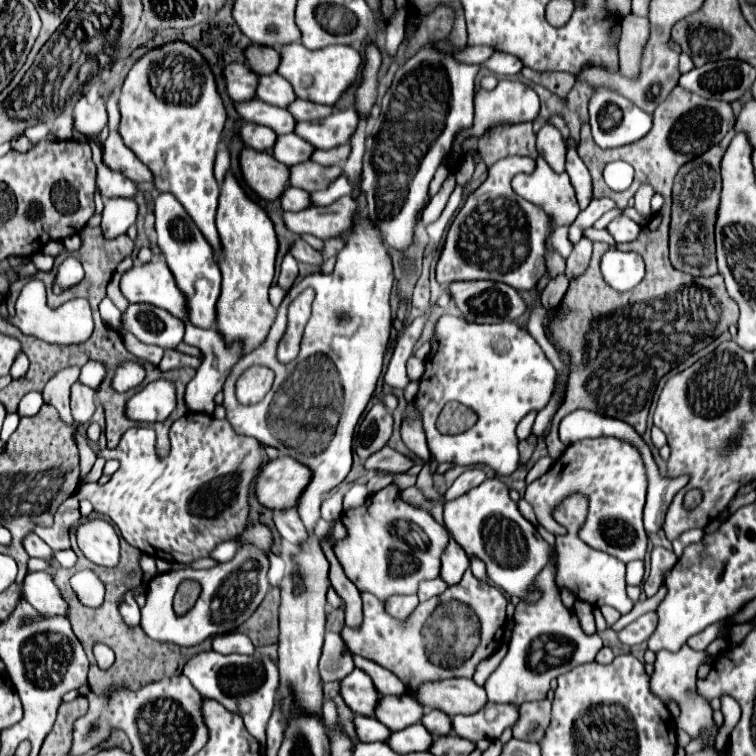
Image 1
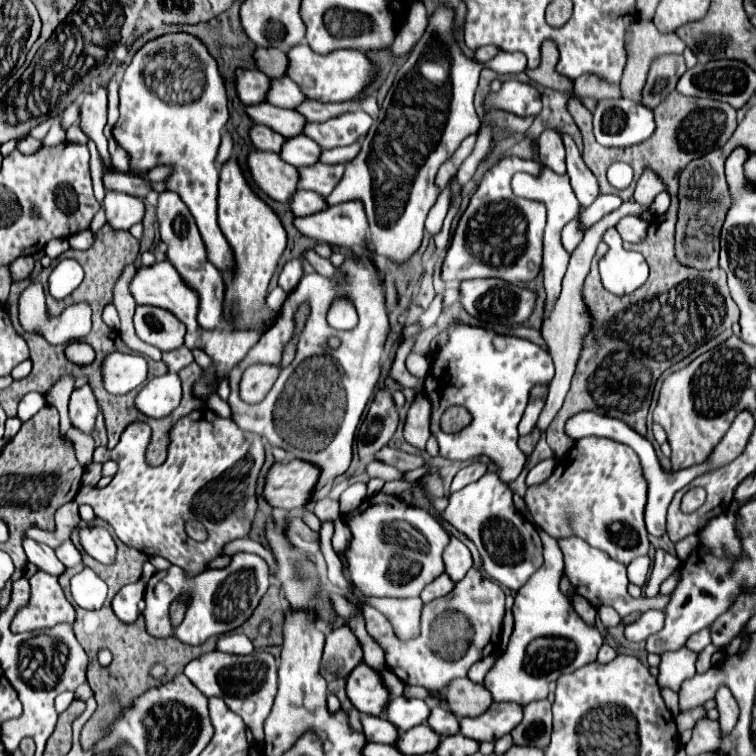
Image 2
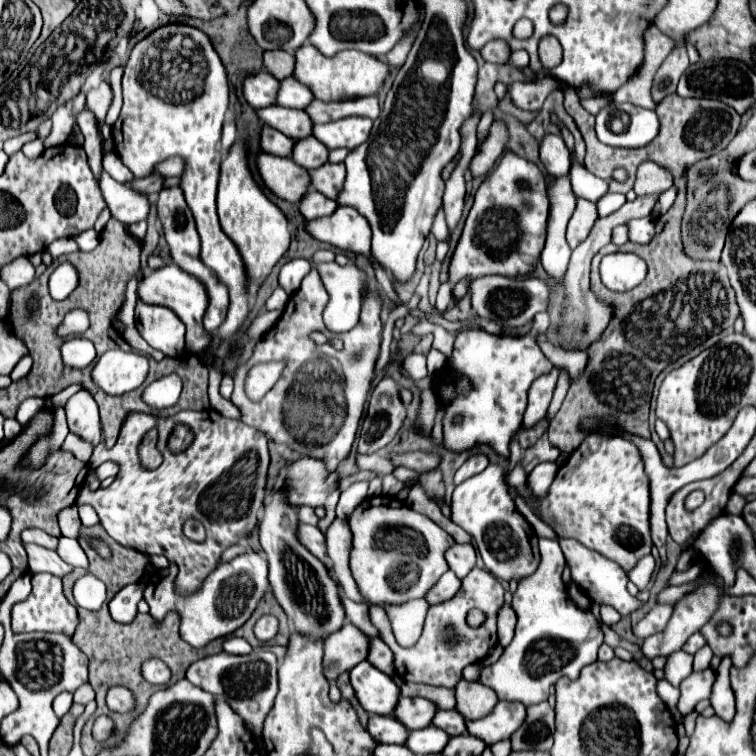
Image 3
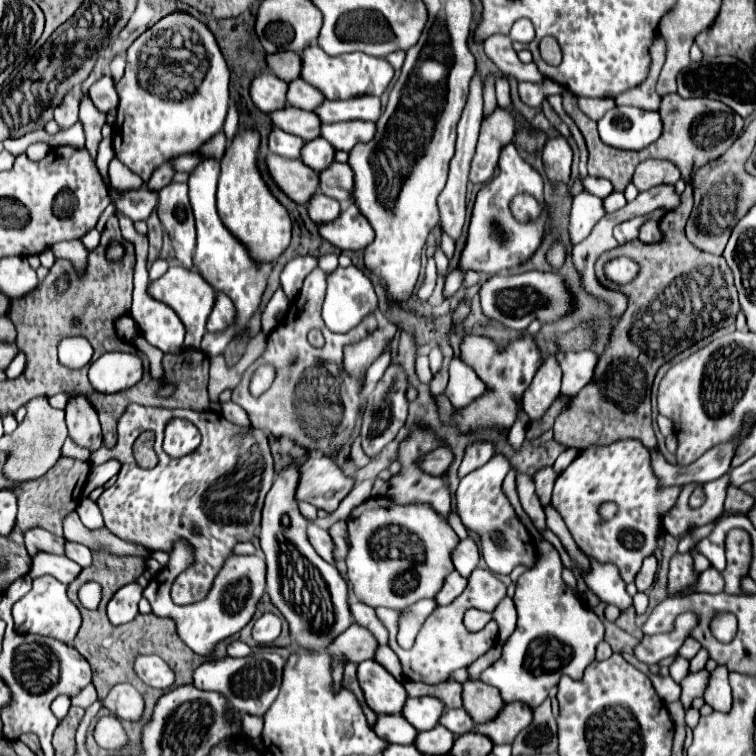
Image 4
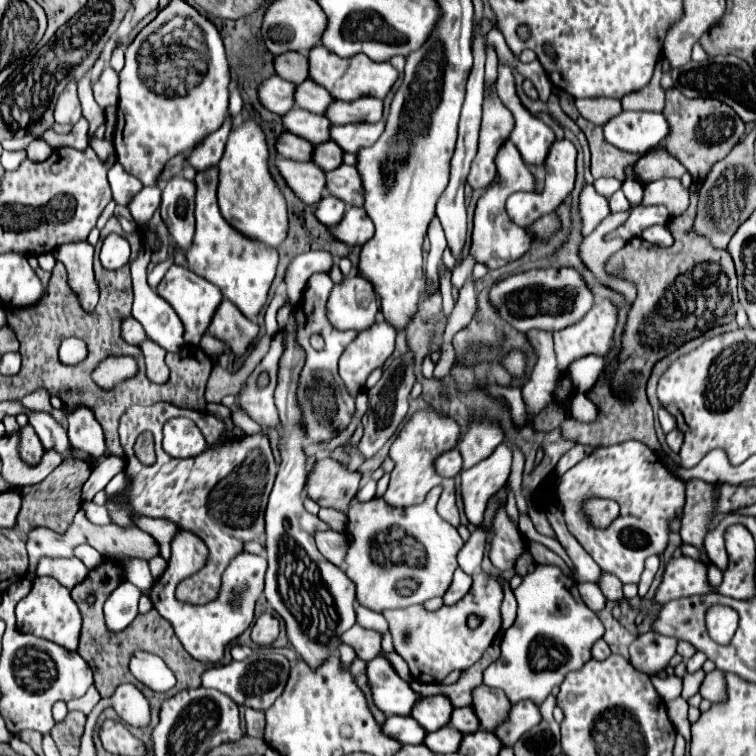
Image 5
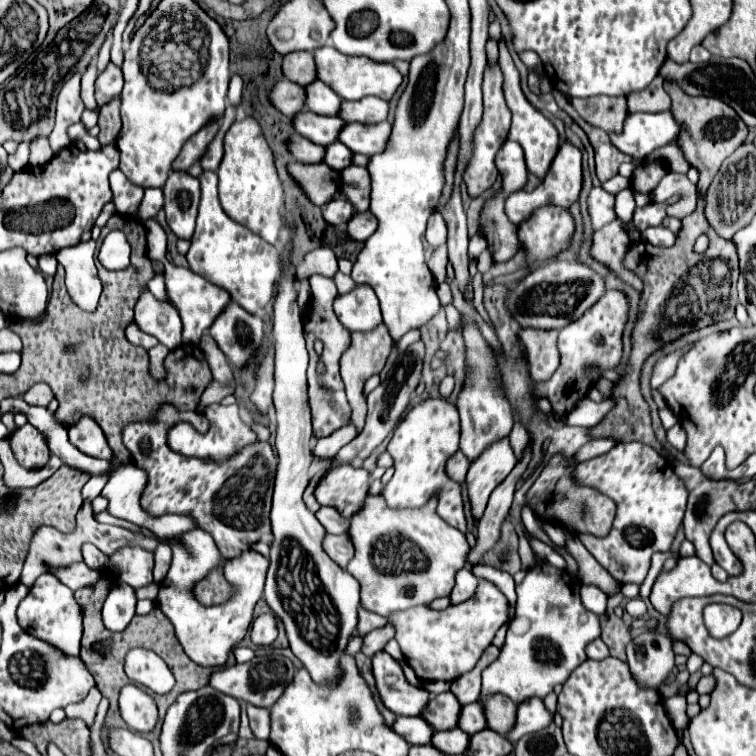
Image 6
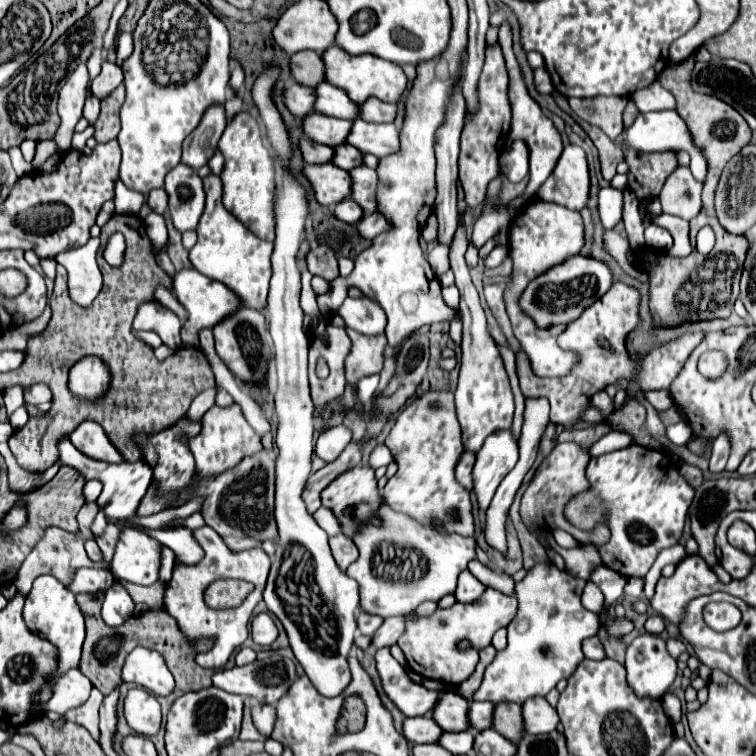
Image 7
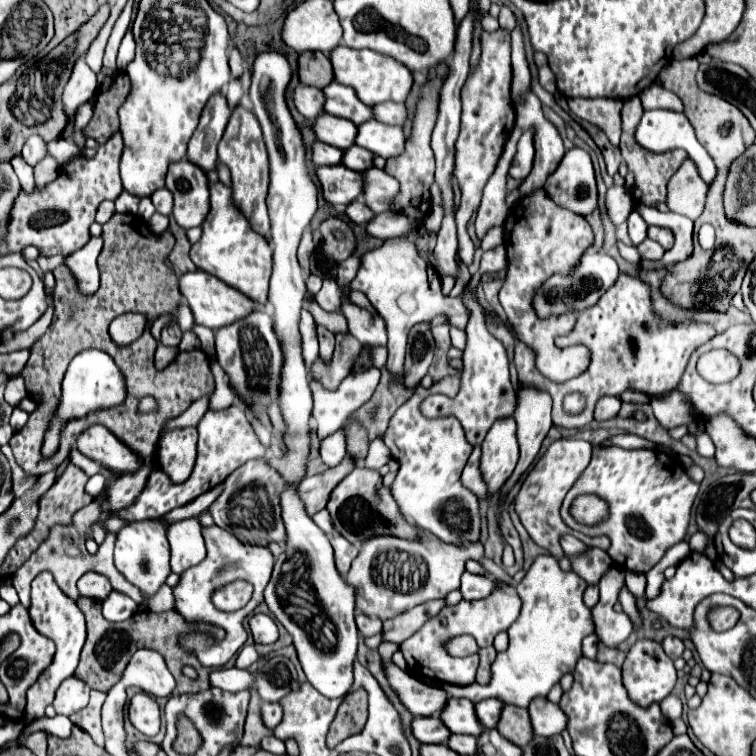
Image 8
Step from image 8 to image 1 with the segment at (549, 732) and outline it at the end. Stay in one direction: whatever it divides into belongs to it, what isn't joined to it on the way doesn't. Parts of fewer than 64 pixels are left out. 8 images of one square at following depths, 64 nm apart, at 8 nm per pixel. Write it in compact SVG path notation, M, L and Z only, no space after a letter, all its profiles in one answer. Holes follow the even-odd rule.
M488 702L480 712L470 716L452 716L454 734L478 742L478 740L498 740L500 734L514 726L520 718L518 706L514 704L494 704Z

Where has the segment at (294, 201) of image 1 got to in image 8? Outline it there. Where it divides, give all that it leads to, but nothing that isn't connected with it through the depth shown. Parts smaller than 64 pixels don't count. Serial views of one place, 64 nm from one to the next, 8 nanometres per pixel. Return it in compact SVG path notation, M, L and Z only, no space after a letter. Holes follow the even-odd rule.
M354 200L352 204L348 204L346 214L356 224L368 224L374 218L374 212L364 204L364 200Z

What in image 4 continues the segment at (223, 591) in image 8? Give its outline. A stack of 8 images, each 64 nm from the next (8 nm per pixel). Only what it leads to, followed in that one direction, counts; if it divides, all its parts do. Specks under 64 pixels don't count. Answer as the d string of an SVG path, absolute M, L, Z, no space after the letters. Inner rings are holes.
M130 404L118 420L116 448L108 450L102 446L91 454L89 461L93 466L110 459L122 462L116 484L106 488L98 498L104 524L112 532L120 538L148 544L148 548L154 550L170 552L176 538L186 538L194 546L196 564L188 568L188 572L182 572L172 586L172 600L176 604L204 600L236 542L252 540L258 534L262 506L268 494L268 456L272 456L270 448L266 448L268 444L258 442L268 442L266 432L258 428L238 428L212 410L168 410ZM172 418L190 420L202 432L200 448L184 458L170 458L162 450L164 426ZM144 430L154 430L156 434L160 462L152 470L140 468L132 456L132 444ZM240 442L246 444L240 446ZM194 528L198 528L198 532L194 532Z

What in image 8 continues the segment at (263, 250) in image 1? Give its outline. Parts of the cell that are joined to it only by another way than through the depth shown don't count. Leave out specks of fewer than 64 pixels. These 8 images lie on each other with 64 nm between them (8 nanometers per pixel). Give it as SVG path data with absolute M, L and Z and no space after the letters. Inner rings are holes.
M238 104L232 110L226 132L218 144L218 160L230 168L232 174L232 198L236 206L248 216L248 222L256 232L260 232L266 240L270 240L270 220L266 212L268 194L268 152L262 138L260 124L256 116Z

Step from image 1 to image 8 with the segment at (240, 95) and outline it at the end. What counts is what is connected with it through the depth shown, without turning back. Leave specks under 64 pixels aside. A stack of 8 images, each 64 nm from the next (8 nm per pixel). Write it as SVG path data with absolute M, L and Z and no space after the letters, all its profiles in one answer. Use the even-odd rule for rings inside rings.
M298 86L294 90L294 102L302 116L316 120L316 116L324 114L324 92L312 86Z

